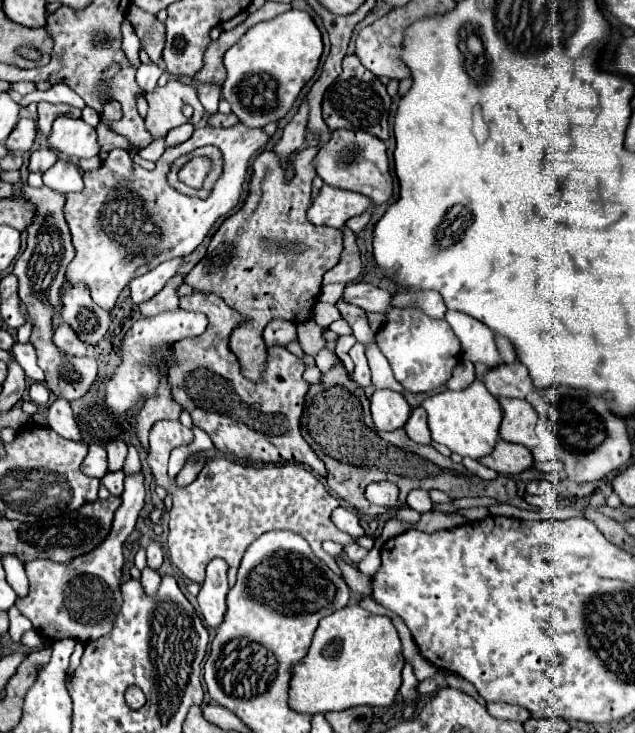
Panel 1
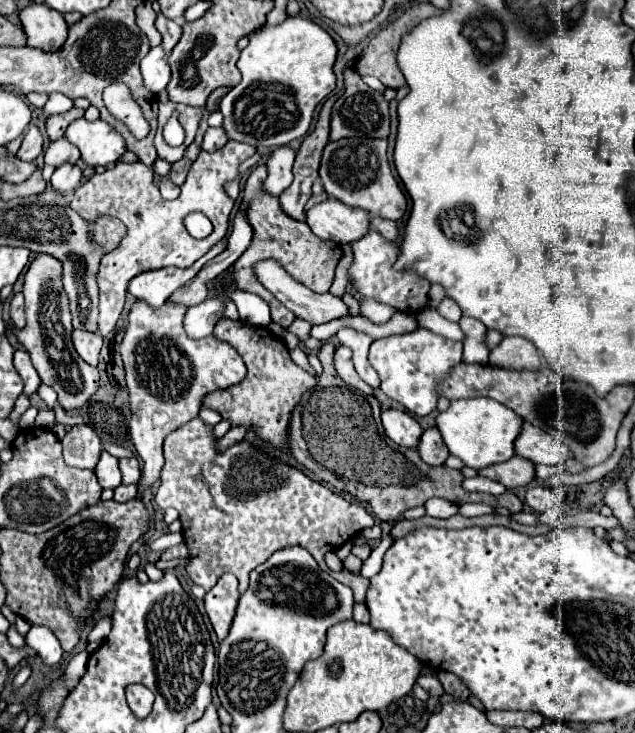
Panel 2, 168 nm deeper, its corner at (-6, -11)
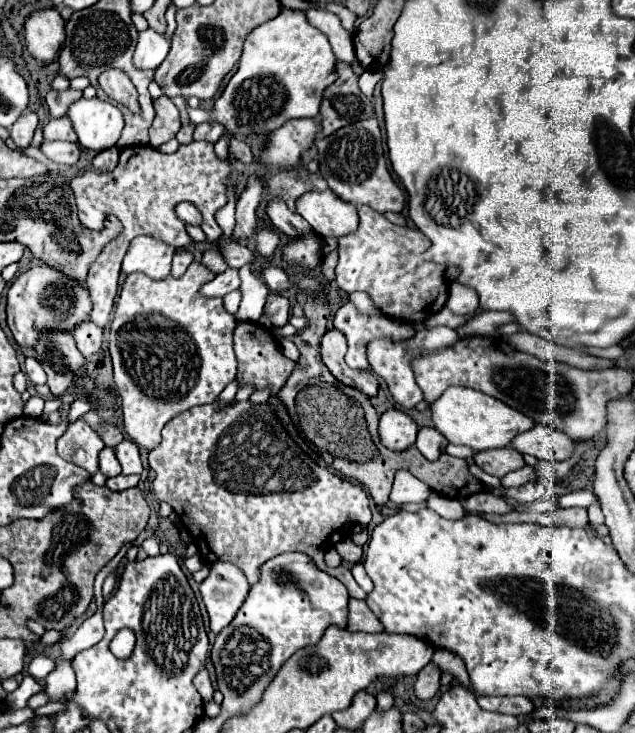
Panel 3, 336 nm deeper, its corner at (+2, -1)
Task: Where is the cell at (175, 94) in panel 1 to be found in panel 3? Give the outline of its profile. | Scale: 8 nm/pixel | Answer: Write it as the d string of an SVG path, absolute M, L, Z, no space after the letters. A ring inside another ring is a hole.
M166 95L156 99L154 107L156 107L156 119L150 127L150 145L160 147L162 143L166 143L168 139L172 139L178 133L180 115L178 115L178 109L174 107L174 103Z

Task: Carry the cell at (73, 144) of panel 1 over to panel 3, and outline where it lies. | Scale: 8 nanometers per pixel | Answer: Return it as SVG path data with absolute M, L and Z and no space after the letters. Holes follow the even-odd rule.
M98 97L78 99L70 105L68 117L78 133L78 143L92 151L104 151L116 145L124 129L120 109Z

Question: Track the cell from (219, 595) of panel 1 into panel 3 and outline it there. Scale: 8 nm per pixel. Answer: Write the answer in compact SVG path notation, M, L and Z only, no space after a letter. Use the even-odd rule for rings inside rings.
M228 561L212 565L210 575L200 583L200 593L210 615L212 633L220 633L232 623L238 609L246 601L248 591L250 583L240 567Z

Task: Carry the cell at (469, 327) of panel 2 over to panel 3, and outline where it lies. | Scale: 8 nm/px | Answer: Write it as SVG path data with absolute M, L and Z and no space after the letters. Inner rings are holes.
M452 283L446 307L456 315L474 313L478 309L478 295L472 287L466 287L462 283Z

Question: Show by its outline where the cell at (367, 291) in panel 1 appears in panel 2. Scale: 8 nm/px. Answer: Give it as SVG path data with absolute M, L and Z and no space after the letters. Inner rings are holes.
M260 261L256 263L256 275L262 285L274 293L296 317L310 321L312 325L320 325L338 317L348 315L348 307L340 297L332 293L312 293L302 283L294 281L278 263Z

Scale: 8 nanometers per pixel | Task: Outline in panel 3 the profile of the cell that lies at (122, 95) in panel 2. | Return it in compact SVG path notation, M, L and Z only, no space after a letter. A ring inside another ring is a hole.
M108 69L100 77L100 87L108 93L110 99L126 105L130 111L138 113L138 95L132 81L120 69Z

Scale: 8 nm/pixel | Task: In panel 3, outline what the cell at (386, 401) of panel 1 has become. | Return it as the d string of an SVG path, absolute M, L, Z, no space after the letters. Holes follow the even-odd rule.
M388 409L380 417L378 435L382 445L390 451L404 451L410 445L414 445L416 433L418 433L418 425L414 423L414 419L410 419L406 413L398 409Z

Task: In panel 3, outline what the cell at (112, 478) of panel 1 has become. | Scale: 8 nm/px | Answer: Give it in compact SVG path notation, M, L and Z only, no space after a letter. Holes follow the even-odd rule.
M116 475L106 481L106 487L110 487L112 491L124 491L124 489L136 487L138 481L140 481L138 475Z

